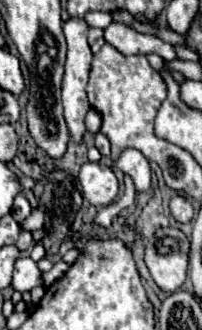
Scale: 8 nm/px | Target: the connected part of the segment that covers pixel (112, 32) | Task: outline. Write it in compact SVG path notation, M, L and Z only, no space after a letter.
M112 23L110 27L104 29L104 41L118 49L122 55L148 55L156 53L166 61L176 59L176 53L170 43L164 43L158 37L152 35L142 35L136 33L134 29L122 25L122 23Z

